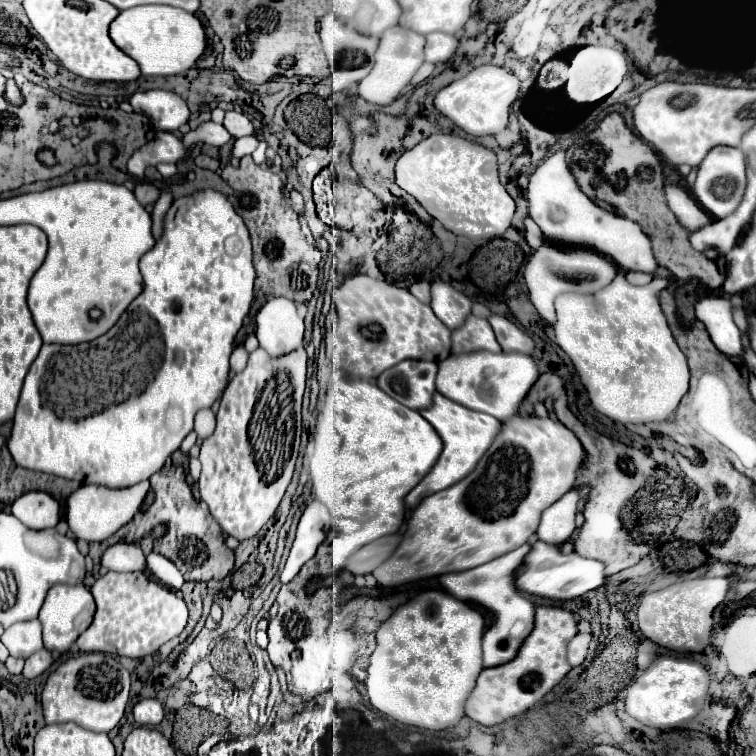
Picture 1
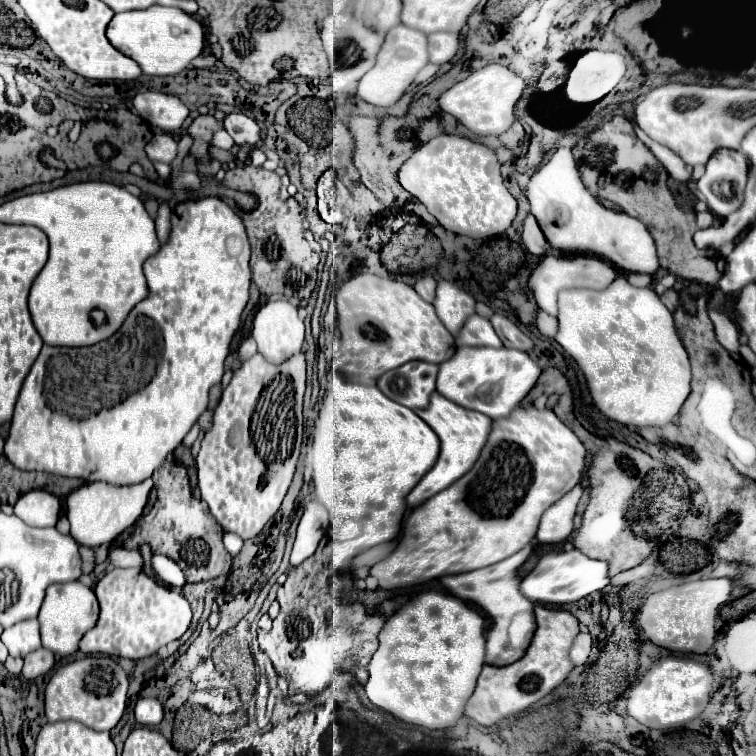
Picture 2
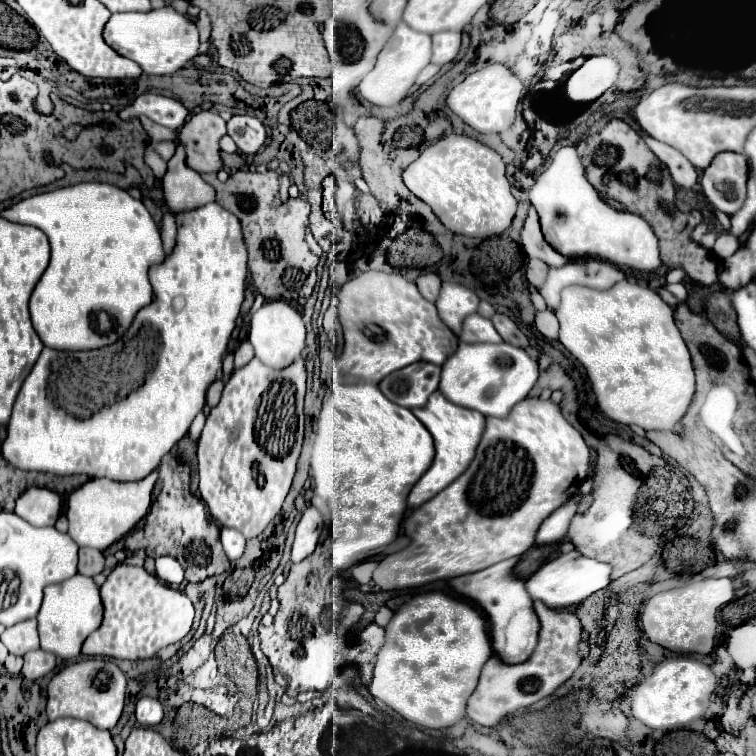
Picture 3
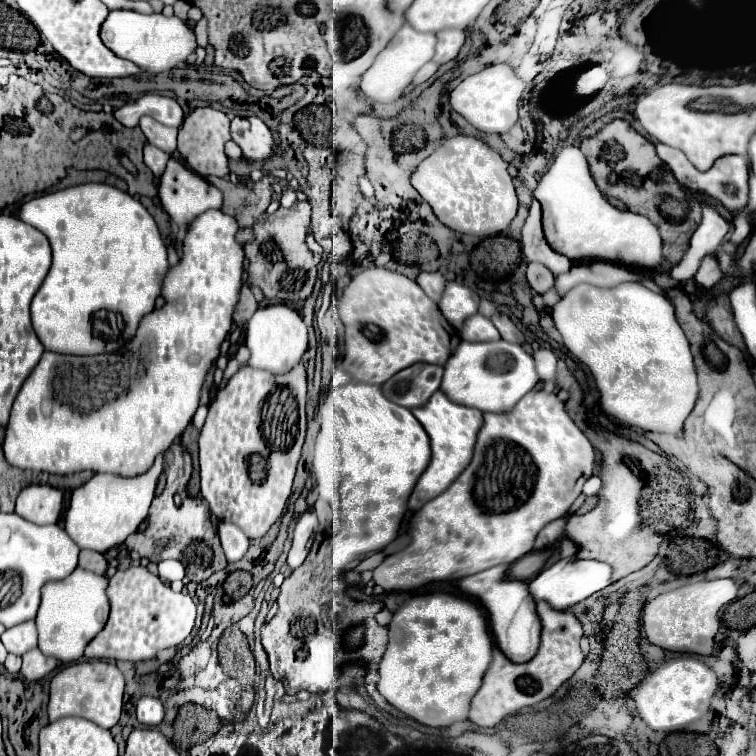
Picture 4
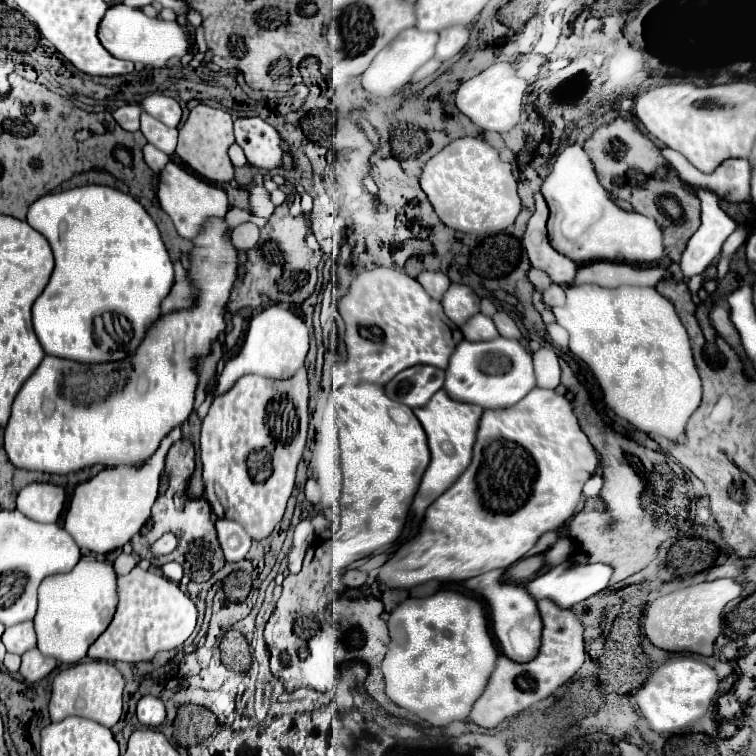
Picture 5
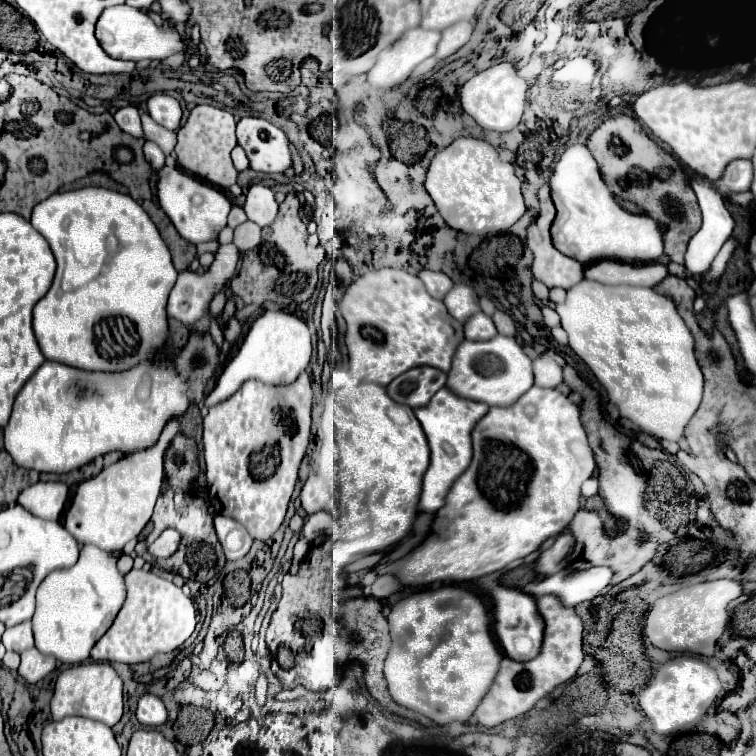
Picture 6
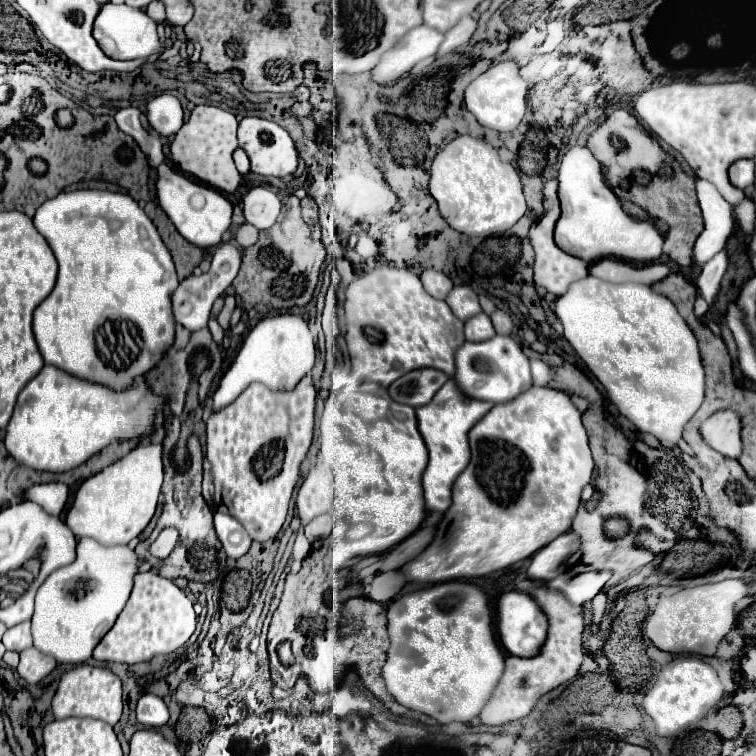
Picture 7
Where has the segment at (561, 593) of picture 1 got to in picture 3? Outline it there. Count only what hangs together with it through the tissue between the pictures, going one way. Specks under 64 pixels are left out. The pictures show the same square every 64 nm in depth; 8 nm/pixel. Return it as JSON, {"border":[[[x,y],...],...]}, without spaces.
{"border":[[[578,550],[570,554],[562,554],[554,560],[544,562],[528,580],[526,580],[526,590],[532,600],[544,602],[548,608],[566,608],[572,604],[580,604],[586,600],[590,594],[606,588],[610,584],[610,564],[590,560],[582,556]]]}

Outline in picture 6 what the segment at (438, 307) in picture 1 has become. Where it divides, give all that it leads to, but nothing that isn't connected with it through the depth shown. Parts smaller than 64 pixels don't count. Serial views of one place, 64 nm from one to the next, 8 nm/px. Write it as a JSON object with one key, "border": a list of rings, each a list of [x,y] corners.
{"border":[[[454,284],[448,296],[444,296],[444,304],[448,308],[448,314],[456,318],[458,322],[466,322],[472,314],[480,312],[478,306],[478,294],[466,286],[466,284]]]}

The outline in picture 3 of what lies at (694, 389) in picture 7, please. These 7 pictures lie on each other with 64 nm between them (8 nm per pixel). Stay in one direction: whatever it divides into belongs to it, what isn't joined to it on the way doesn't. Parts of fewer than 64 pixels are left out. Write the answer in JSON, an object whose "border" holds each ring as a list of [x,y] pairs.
{"border":[[[622,280],[608,290],[568,286],[556,310],[560,320],[560,342],[586,368],[598,408],[614,422],[640,426],[644,430],[674,430],[694,394],[694,370],[690,352],[672,318],[672,308],[650,288]]]}

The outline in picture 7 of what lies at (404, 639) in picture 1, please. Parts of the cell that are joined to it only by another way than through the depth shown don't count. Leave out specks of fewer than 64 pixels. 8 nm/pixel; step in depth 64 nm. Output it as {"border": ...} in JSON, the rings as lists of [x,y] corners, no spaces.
{"border":[[[452,580],[406,594],[388,606],[388,632],[392,644],[384,664],[384,682],[398,704],[432,716],[440,724],[470,722],[480,714],[504,670],[504,654],[494,640],[488,598],[480,588]]]}

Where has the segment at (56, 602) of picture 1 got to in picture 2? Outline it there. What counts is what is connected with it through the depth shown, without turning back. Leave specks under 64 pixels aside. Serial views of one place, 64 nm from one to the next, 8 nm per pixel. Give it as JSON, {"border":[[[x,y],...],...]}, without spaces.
{"border":[[[78,580],[66,582],[66,584],[52,584],[46,590],[46,598],[38,614],[42,646],[54,654],[70,656],[78,650],[80,638],[96,624],[96,620],[98,620],[98,600],[92,588],[84,586]]]}

